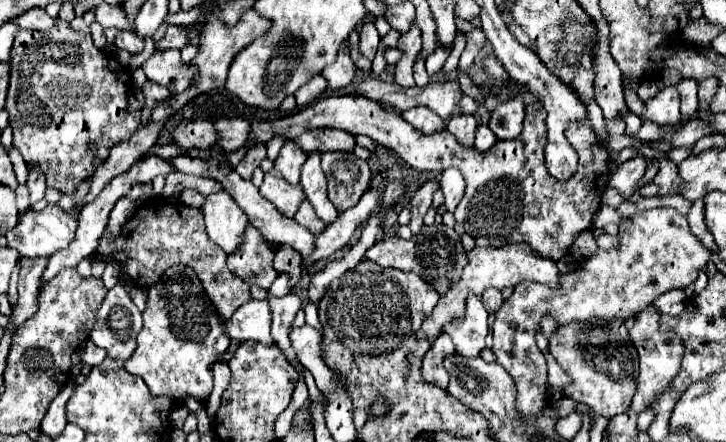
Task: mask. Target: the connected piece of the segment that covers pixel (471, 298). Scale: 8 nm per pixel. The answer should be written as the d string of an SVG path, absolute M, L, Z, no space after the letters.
M477 294L467 296L465 316L457 322L445 326L445 332L453 338L455 350L465 356L479 356L485 348L485 338L489 332L487 326L487 310Z

